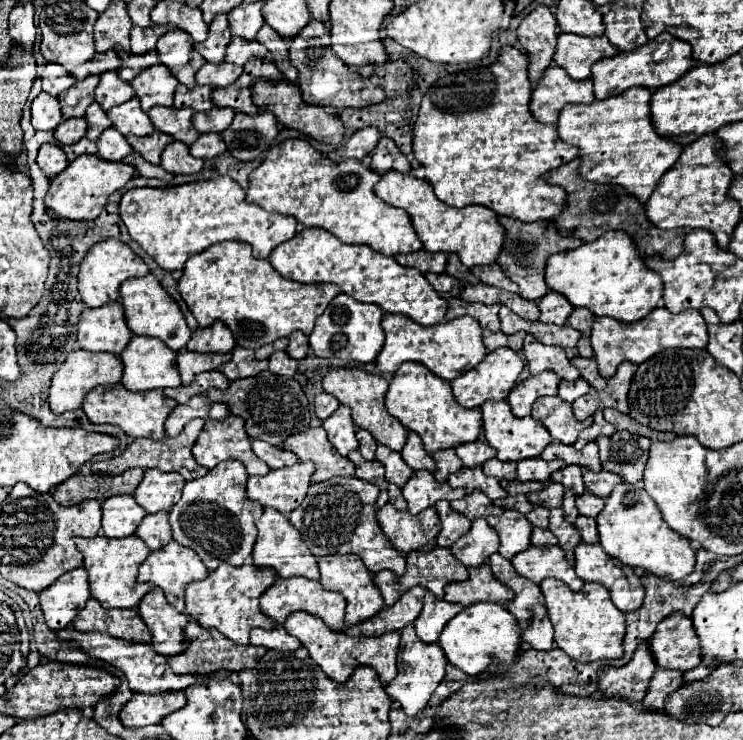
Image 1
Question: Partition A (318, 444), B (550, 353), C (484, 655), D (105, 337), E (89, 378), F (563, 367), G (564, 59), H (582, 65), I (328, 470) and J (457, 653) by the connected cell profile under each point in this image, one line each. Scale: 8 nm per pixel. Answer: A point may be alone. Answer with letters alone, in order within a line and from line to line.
A I
B F
C J
D
E
G H

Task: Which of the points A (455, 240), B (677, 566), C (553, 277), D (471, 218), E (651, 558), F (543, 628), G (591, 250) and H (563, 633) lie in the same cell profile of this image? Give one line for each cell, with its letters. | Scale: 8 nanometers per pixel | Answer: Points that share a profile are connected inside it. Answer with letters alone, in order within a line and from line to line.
A D
B E
C G
F
H

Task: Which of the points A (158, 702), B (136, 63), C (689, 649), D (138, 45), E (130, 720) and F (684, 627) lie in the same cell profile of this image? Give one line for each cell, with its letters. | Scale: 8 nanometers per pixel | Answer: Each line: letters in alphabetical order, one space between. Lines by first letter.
A E
B
C F
D

